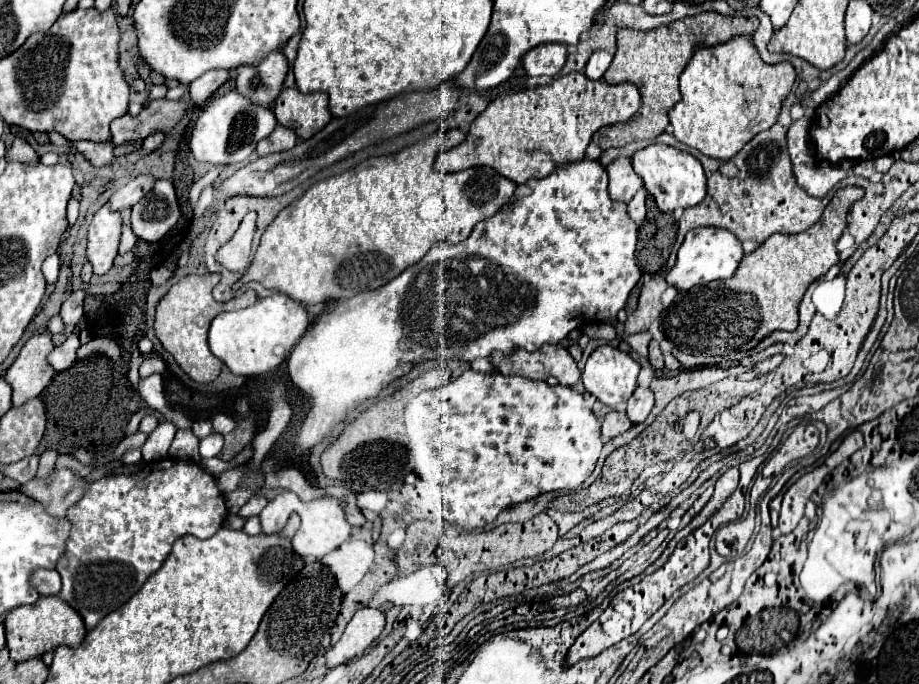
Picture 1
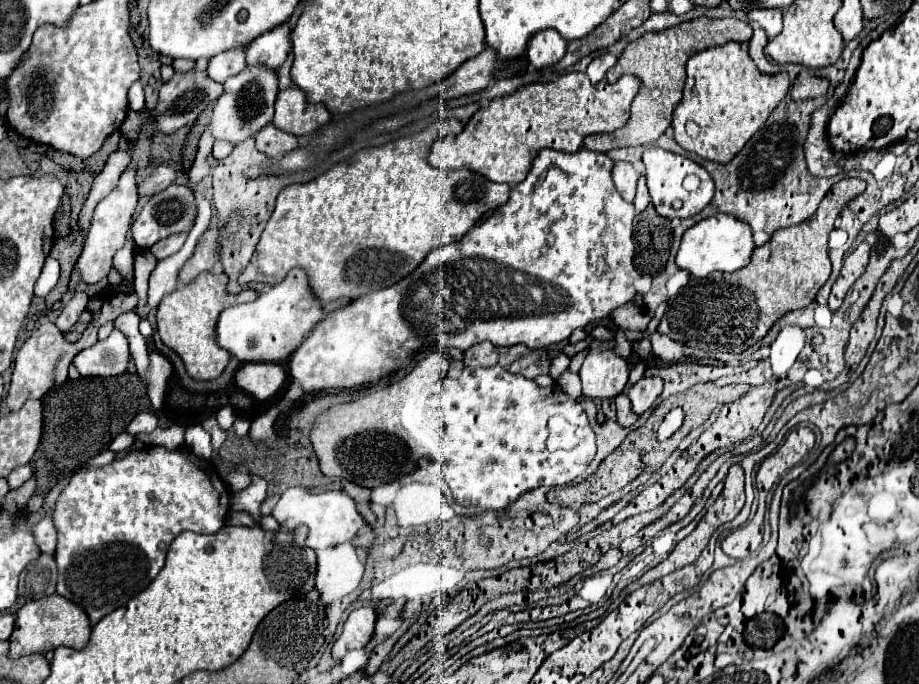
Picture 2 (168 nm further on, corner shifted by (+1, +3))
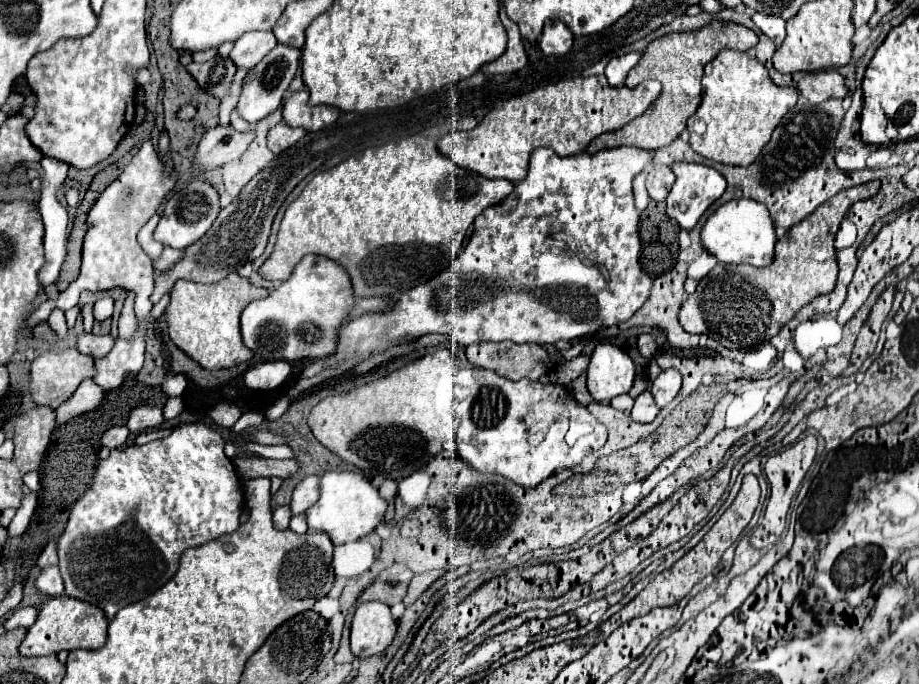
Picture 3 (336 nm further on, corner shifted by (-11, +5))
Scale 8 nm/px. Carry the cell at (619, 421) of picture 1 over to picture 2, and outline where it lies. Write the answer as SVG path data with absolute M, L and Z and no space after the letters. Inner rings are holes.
M627 394L617 396L615 404L617 404L617 422L619 422L621 426L633 426L633 424L637 422L637 418L639 418L639 416L631 410L629 396L627 396Z

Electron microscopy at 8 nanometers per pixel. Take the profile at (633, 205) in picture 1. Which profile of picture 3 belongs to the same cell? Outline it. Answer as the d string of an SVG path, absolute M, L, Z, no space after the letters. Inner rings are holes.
M653 166L647 174L647 192L653 200L663 202L675 182L675 176L669 166Z

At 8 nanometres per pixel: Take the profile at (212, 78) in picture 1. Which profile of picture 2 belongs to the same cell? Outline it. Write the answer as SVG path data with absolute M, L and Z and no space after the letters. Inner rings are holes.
M239 46L239 48L231 48L231 50L225 50L217 56L213 56L209 60L209 68L207 68L207 74L223 84L229 76L235 76L237 72L241 72L247 64L245 64L245 50L247 46Z

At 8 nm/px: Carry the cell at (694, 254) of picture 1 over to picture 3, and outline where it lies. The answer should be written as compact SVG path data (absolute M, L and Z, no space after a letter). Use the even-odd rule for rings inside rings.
M739 198L719 206L705 222L701 230L701 242L705 252L709 252L717 262L725 264L751 264L751 266L769 266L773 262L773 248L775 248L775 230L767 208L761 202Z

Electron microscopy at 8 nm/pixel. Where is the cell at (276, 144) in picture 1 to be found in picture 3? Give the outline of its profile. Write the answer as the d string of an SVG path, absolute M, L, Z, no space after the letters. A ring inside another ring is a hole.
M279 122L277 126L273 126L269 130L267 144L269 144L269 150L273 154L281 154L287 148L291 148L293 144L297 144L303 136L305 136L305 130L303 128L291 128L285 122Z

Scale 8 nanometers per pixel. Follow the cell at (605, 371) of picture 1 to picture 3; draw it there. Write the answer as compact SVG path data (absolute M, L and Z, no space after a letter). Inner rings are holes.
M599 344L587 368L587 388L597 402L627 394L635 380L635 364L627 352L613 344Z

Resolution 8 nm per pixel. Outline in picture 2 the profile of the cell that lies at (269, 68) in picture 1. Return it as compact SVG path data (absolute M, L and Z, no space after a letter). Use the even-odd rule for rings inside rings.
M279 24L277 28L255 38L247 48L247 64L249 66L263 64L271 70L277 70L291 50L289 32L291 32L289 24Z

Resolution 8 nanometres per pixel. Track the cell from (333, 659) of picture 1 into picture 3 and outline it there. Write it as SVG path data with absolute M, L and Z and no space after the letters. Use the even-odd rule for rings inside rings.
M367 602L355 610L351 624L351 652L357 658L381 654L393 640L397 622L383 602Z

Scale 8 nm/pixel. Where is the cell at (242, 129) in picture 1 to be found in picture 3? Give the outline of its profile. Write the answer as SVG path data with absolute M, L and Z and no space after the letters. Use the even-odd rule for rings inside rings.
M277 44L257 66L253 66L249 70L249 74L245 76L243 88L241 88L241 98L237 102L237 112L245 122L257 124L259 120L273 114L281 106L283 94L289 88L289 84L291 84L291 80L293 80L293 76L297 72L299 56L301 56L301 50Z

